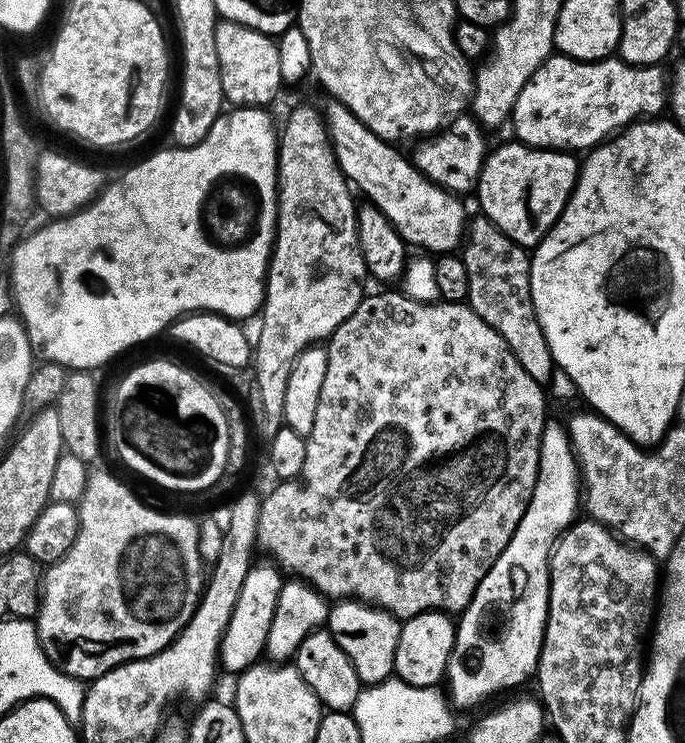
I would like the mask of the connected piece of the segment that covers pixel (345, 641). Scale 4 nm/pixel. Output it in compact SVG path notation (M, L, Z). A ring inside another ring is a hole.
M338 600L328 609L326 631L342 646L342 654L350 658L350 666L354 666L354 674L358 674L361 685L382 683L393 675L394 654L398 650L401 621L373 608L371 604L362 604L358 600Z

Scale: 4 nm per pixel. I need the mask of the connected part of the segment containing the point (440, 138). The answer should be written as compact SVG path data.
M461 114L447 126L427 138L421 139L416 153L410 159L427 180L448 192L457 194L471 193L480 178L484 158L490 151L490 144L484 141L485 129L471 114Z

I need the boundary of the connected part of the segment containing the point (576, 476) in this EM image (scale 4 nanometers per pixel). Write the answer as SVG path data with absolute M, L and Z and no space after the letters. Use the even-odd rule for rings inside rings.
M548 422L544 425L540 443L540 473L534 486L534 494L530 498L530 506L526 506L526 514L522 514L522 522L518 522L518 530L514 530L506 550L498 554L494 566L490 566L490 570L482 578L470 606L458 616L456 644L448 659L446 673L446 692L457 709L472 708L475 704L482 703L487 696L494 695L495 692L504 692L507 688L518 687L527 676L529 679L535 673L536 665L540 663L540 651L544 645L544 631L548 621L548 595L550 594L548 567L552 546L577 519L582 508L580 465L576 463L572 445L568 442L565 425L552 423Z

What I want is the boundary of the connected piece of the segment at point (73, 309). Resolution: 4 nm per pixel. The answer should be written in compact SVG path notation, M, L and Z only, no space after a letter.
M239 106L233 107L231 110L225 111L214 122L214 126L210 126L210 134L206 134L206 138L202 142L198 142L198 146L193 148L178 148L175 146L168 146L165 152L156 152L153 156L145 158L141 164L136 164L133 168L128 168L116 181L109 183L107 187L101 191L100 195L90 204L84 205L78 212L72 213L70 216L53 219L52 224L48 224L45 228L37 230L33 236L25 235L11 249L12 252L12 300L16 303L18 317L21 323L24 324L25 332L29 336L29 342L33 349L40 352L45 361L53 364L60 364L66 370L96 370L99 364L104 364L107 360L115 358L119 352L124 352L127 348L132 348L135 344L140 344L143 340L148 340L151 336L156 336L160 331L167 329L175 320L180 319L181 316L186 316L190 312L216 312L220 316L229 316L230 319L237 322L247 321L247 316L255 317L261 311L264 302L264 282L268 274L268 261L272 258L272 245L276 242L276 206L278 203L278 177L276 175L276 150L278 147L278 128L277 125L272 125L272 116L268 110L264 108L241 108Z

